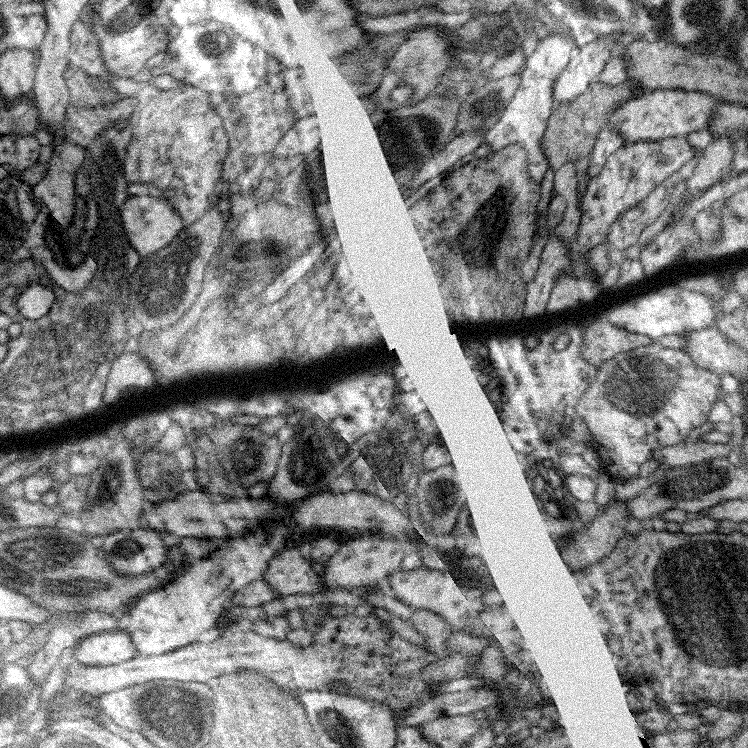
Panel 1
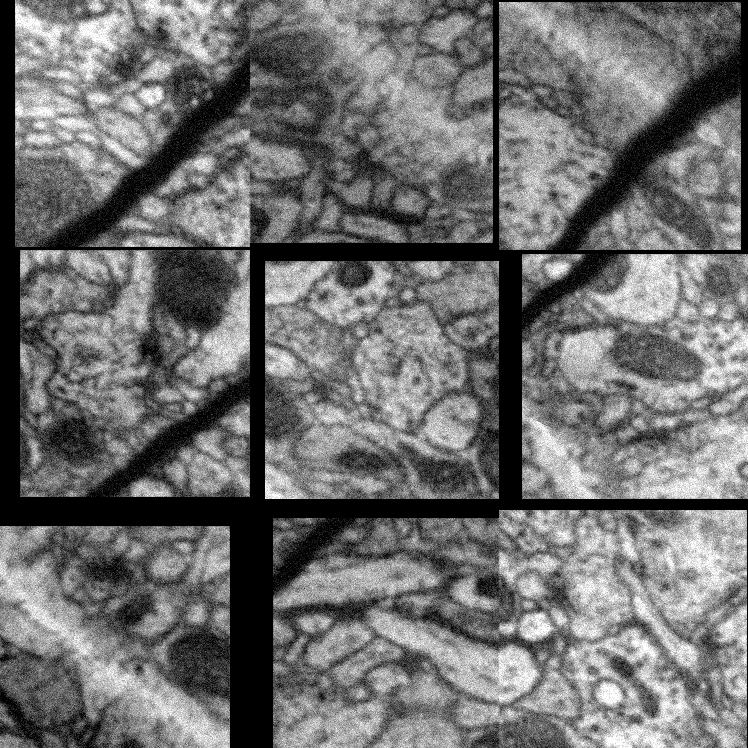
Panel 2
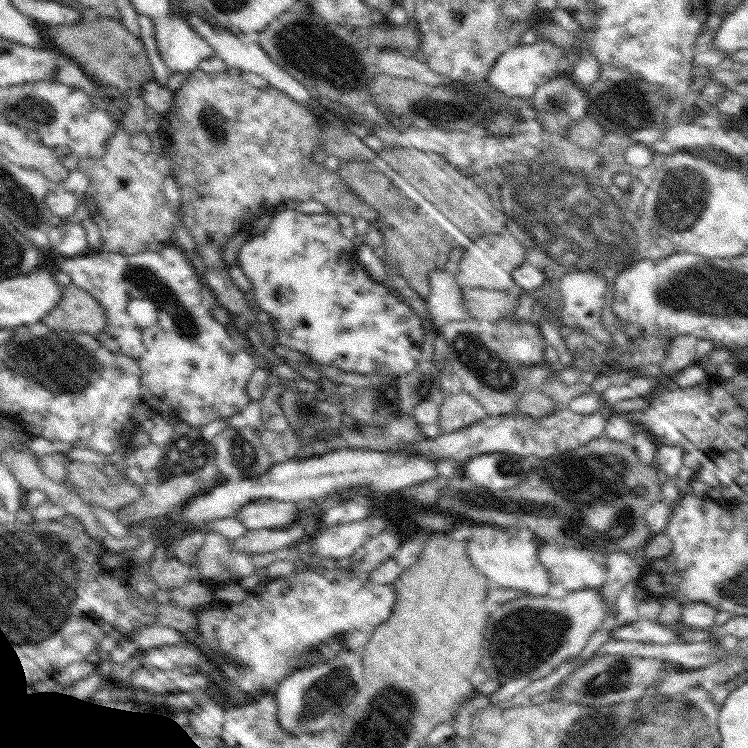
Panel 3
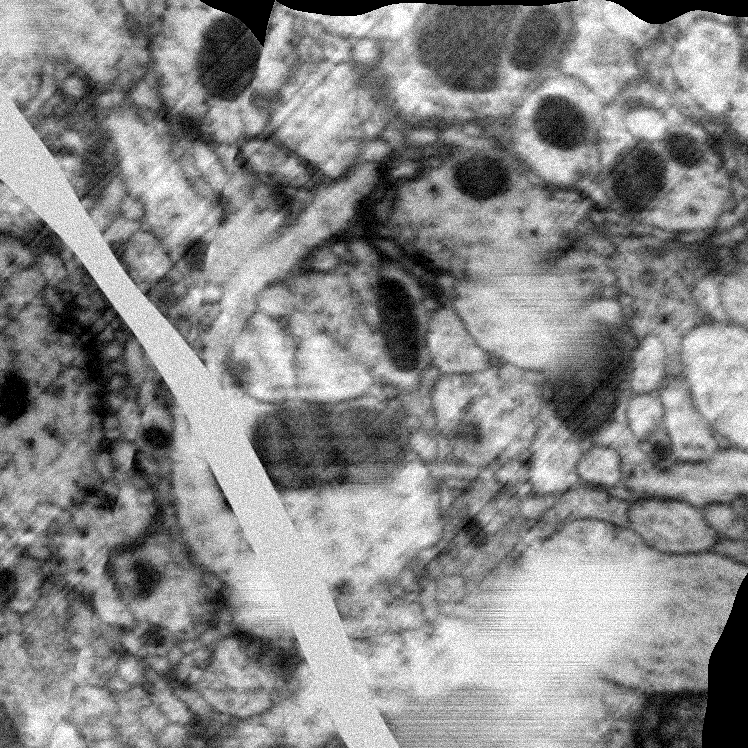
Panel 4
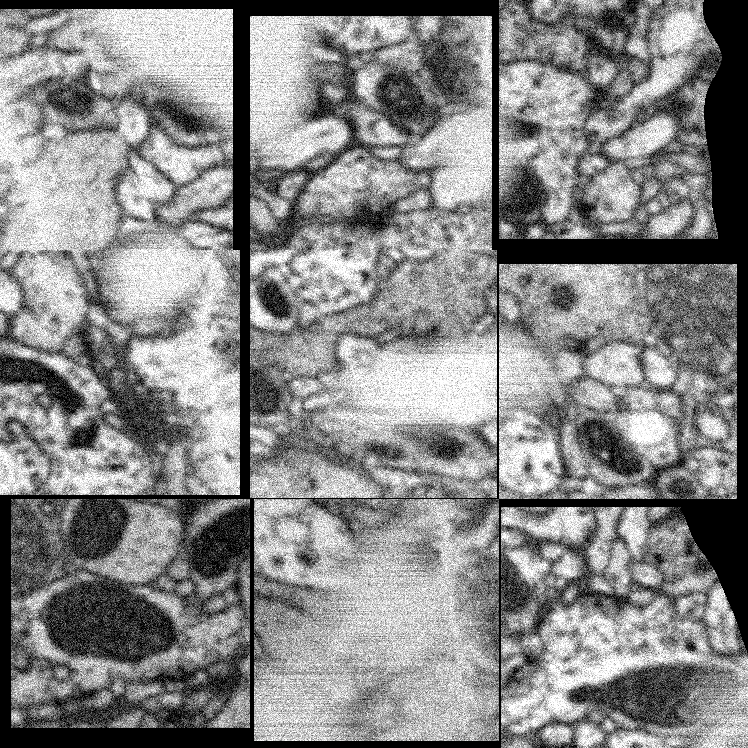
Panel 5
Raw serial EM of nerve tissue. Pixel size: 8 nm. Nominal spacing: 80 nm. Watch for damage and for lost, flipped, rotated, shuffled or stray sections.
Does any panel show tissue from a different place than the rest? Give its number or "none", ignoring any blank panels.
4

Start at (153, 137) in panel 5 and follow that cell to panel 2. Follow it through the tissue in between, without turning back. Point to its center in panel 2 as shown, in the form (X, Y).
(275, 161)

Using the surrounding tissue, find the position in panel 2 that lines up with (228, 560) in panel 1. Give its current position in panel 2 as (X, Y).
(403, 614)

